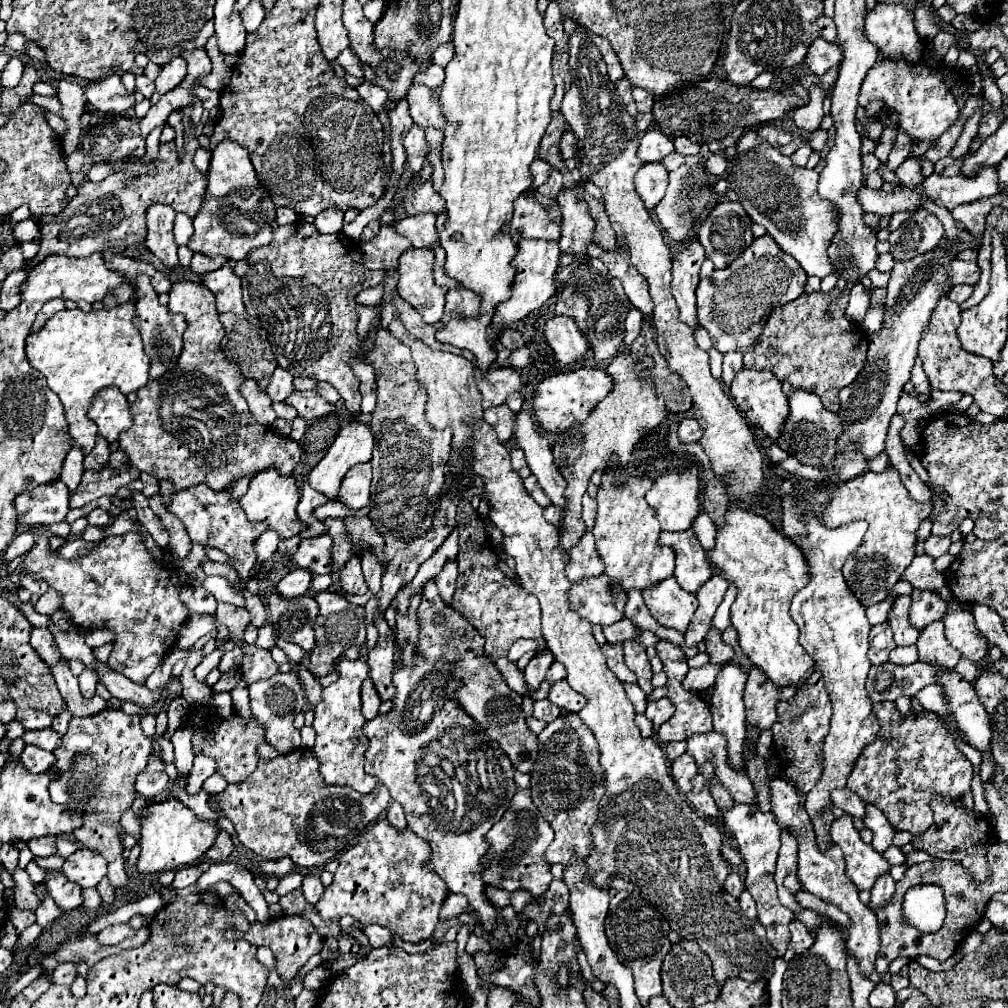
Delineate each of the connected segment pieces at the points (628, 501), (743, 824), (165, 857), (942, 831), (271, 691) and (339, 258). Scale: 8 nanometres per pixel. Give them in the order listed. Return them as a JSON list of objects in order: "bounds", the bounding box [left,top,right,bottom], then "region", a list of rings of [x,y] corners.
[{"bounds":[592,461,674,591],"region":[[[610,461],[598,489],[598,515],[592,533],[600,559],[606,565],[606,575],[618,579],[624,591],[642,591],[674,573],[674,549],[658,543],[662,529],[656,521],[656,511],[644,499],[652,485],[654,479],[650,479],[648,473],[636,475],[636,471],[616,471]]]},{"bounds":[720,805,794,957],"region":[[[736,805],[734,809],[720,811],[720,817],[724,825],[736,835],[738,851],[742,853],[748,875],[746,875],[746,889],[756,899],[758,905],[758,921],[768,929],[768,941],[782,957],[790,943],[790,931],[788,925],[794,921],[794,913],[786,907],[782,907],[778,895],[776,895],[776,883],[774,883],[774,871],[776,871],[776,857],[780,849],[780,825],[776,823],[776,817],[772,813],[762,813],[758,807],[752,805]]]},{"bounds":[138,799,220,873],"region":[[[166,799],[162,803],[152,803],[146,807],[150,815],[140,819],[142,823],[142,837],[140,847],[142,853],[138,857],[138,871],[140,873],[158,873],[170,871],[178,867],[186,867],[200,859],[216,841],[220,831],[216,821],[198,819],[192,809],[182,805],[178,799]]]},{"bounds":[912,795,996,883],"region":[[[938,795],[930,801],[930,807],[934,811],[934,825],[924,835],[916,835],[912,839],[914,849],[924,851],[936,859],[948,859],[948,861],[960,863],[974,877],[976,883],[988,881],[992,877],[992,871],[988,869],[988,863],[986,863],[986,851],[992,843],[996,843],[994,825],[990,823],[990,819],[982,813],[966,811],[962,799],[958,797]]]},{"bounds":[250,673,304,755],"region":[[[282,673],[266,681],[256,681],[250,687],[250,701],[252,701],[252,715],[264,729],[266,743],[270,743],[280,755],[300,749],[300,731],[294,727],[294,717],[304,709],[304,689],[296,673]]]},{"bounds":[234,221,384,417],"region":[[[296,221],[292,225],[282,225],[274,229],[274,239],[270,245],[254,249],[244,261],[238,261],[234,273],[242,279],[242,295],[246,311],[260,321],[268,331],[268,341],[282,369],[290,371],[294,377],[312,377],[316,381],[326,381],[338,389],[346,409],[352,417],[360,415],[362,395],[358,391],[360,381],[350,367],[350,359],[360,351],[360,337],[356,331],[356,293],[368,287],[376,287],[384,279],[384,271],[370,271],[362,265],[362,251],[356,241],[344,233],[324,235],[312,223]]]}]

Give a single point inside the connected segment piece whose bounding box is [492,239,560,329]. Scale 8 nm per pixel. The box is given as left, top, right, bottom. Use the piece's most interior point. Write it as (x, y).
(537, 262)

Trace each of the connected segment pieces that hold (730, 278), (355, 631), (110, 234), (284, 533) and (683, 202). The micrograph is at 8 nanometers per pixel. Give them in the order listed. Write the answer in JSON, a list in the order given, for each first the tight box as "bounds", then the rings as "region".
[{"bounds":[696,237,806,353],"region":[[[758,237],[728,269],[714,269],[710,277],[700,281],[696,289],[698,323],[710,333],[712,345],[720,353],[752,351],[770,317],[768,313],[798,299],[804,285],[806,273],[800,263],[786,255],[772,237]]]},{"bounds":[302,591,366,677],"region":[[[322,591],[322,593],[316,595],[316,601],[320,605],[320,615],[316,617],[316,625],[314,625],[316,649],[310,651],[302,663],[306,665],[306,669],[310,673],[320,677],[320,675],[326,675],[326,673],[334,671],[334,661],[352,643],[356,643],[358,647],[364,643],[364,639],[366,639],[366,623],[364,623],[364,607],[348,603],[340,593]]]},{"bounds":[34,125,206,263],"region":[[[190,125],[190,131],[184,133],[182,155],[176,151],[174,141],[162,143],[156,159],[122,159],[114,165],[116,171],[106,179],[98,183],[82,183],[78,187],[78,195],[70,199],[66,209],[56,219],[42,225],[40,253],[34,257],[34,263],[40,263],[52,253],[88,257],[94,251],[128,247],[132,241],[144,241],[146,211],[154,203],[166,203],[176,213],[186,213],[190,219],[194,219],[206,193],[206,173],[200,173],[192,163],[196,149],[198,139],[194,135],[194,125]]]},{"bounds":[240,469,304,539],"region":[[[264,469],[262,473],[258,473],[250,483],[248,493],[244,497],[240,497],[240,505],[246,511],[248,519],[266,523],[282,539],[290,539],[304,529],[304,523],[296,515],[298,501],[300,501],[300,493],[298,493],[296,479],[290,475],[280,475],[280,473],[276,473],[276,469]]]},{"bounds":[656,163,720,245],"region":[[[704,163],[698,165],[680,165],[676,171],[668,173],[668,187],[664,199],[656,205],[656,217],[660,227],[666,231],[666,237],[674,245],[684,245],[692,239],[698,239],[698,225],[708,217],[710,209],[718,203],[718,193],[714,185],[720,177],[706,171]]]}]

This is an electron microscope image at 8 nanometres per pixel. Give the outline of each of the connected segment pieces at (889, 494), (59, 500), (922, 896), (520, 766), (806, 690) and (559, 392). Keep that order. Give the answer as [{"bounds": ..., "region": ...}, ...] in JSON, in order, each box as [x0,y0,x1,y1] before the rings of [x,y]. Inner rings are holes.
[{"bounds":[816,467,930,607],"region":[[[886,467],[882,473],[866,471],[860,477],[854,477],[838,487],[822,489],[816,493],[816,503],[820,507],[818,519],[824,521],[828,527],[840,527],[842,523],[850,521],[866,521],[868,531],[864,543],[856,549],[856,553],[844,565],[844,577],[852,593],[860,599],[864,607],[876,605],[886,599],[888,591],[896,581],[900,581],[904,569],[914,559],[914,545],[916,545],[916,531],[920,523],[930,515],[928,505],[920,505],[912,501],[910,493],[900,483],[898,471],[894,467]]]},{"bounds":[14,479,70,527],"region":[[[60,479],[38,485],[36,489],[22,493],[14,501],[18,521],[28,527],[60,523],[70,511],[68,493],[70,493],[68,487]]]},{"bounds":[904,885,944,933],"region":[[[938,885],[912,887],[904,897],[904,919],[922,933],[936,933],[944,923],[944,893]]]},{"bounds":[418,581,538,773],"region":[[[434,581],[426,583],[424,597],[418,609],[418,623],[420,623],[420,641],[418,651],[426,659],[444,657],[448,661],[456,661],[454,673],[462,679],[462,689],[456,691],[460,705],[464,711],[482,727],[488,729],[490,737],[496,739],[506,755],[510,757],[512,765],[522,773],[532,773],[534,763],[538,757],[538,737],[528,729],[526,715],[522,713],[522,695],[514,693],[498,667],[484,657],[484,637],[450,605],[446,605],[434,585]]]},{"bounds":[772,669,832,793],"region":[[[816,669],[812,677],[802,685],[802,689],[796,693],[796,697],[788,701],[780,701],[776,705],[778,721],[772,727],[776,749],[774,757],[782,767],[782,773],[805,793],[808,793],[819,781],[822,775],[822,743],[830,729],[830,717],[832,717],[832,703],[828,697],[828,691],[822,681],[822,673]]]},{"bounds":[532,367,612,433],"region":[[[580,367],[568,373],[558,373],[552,377],[546,377],[542,383],[538,383],[534,395],[532,395],[532,409],[536,423],[550,433],[564,433],[572,423],[584,421],[590,411],[596,407],[598,401],[602,401],[612,389],[612,379],[606,371]]]}]

